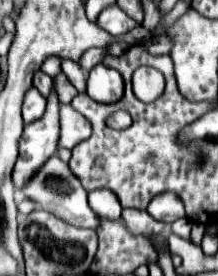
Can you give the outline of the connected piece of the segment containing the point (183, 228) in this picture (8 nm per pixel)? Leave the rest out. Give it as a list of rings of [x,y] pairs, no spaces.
[[[177,219],[173,225],[171,225],[171,231],[183,239],[191,239],[191,227],[193,223],[187,221],[187,219]]]

